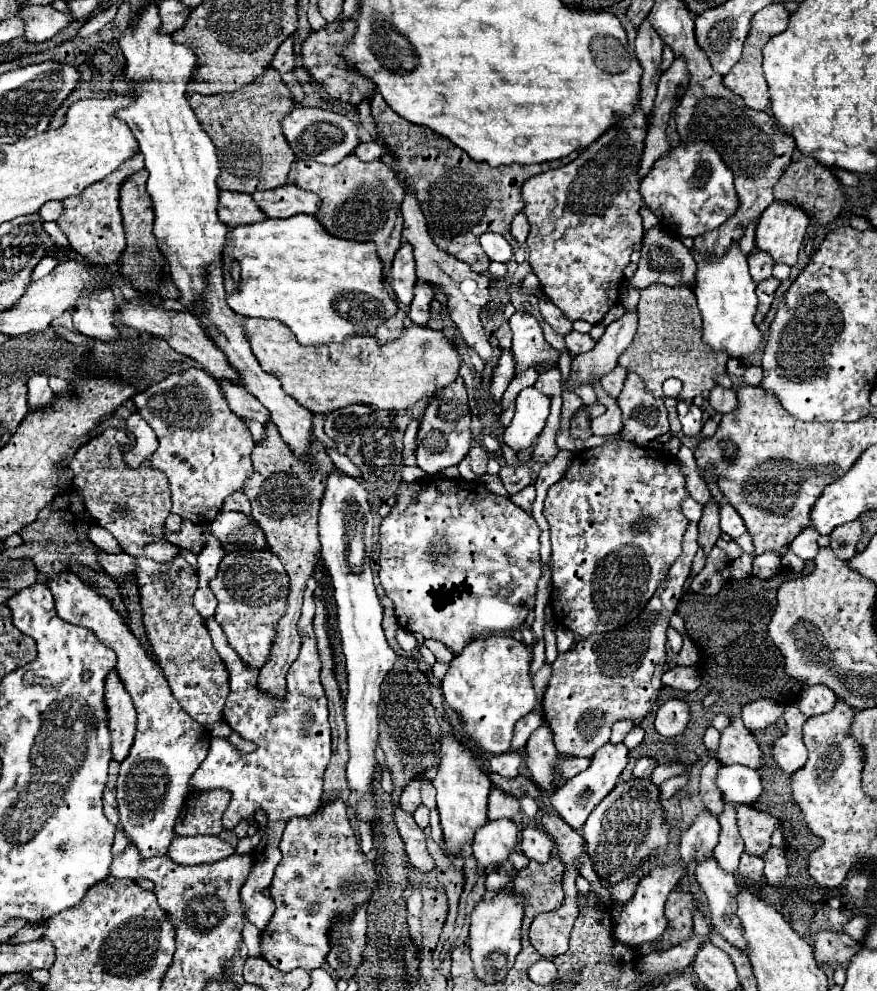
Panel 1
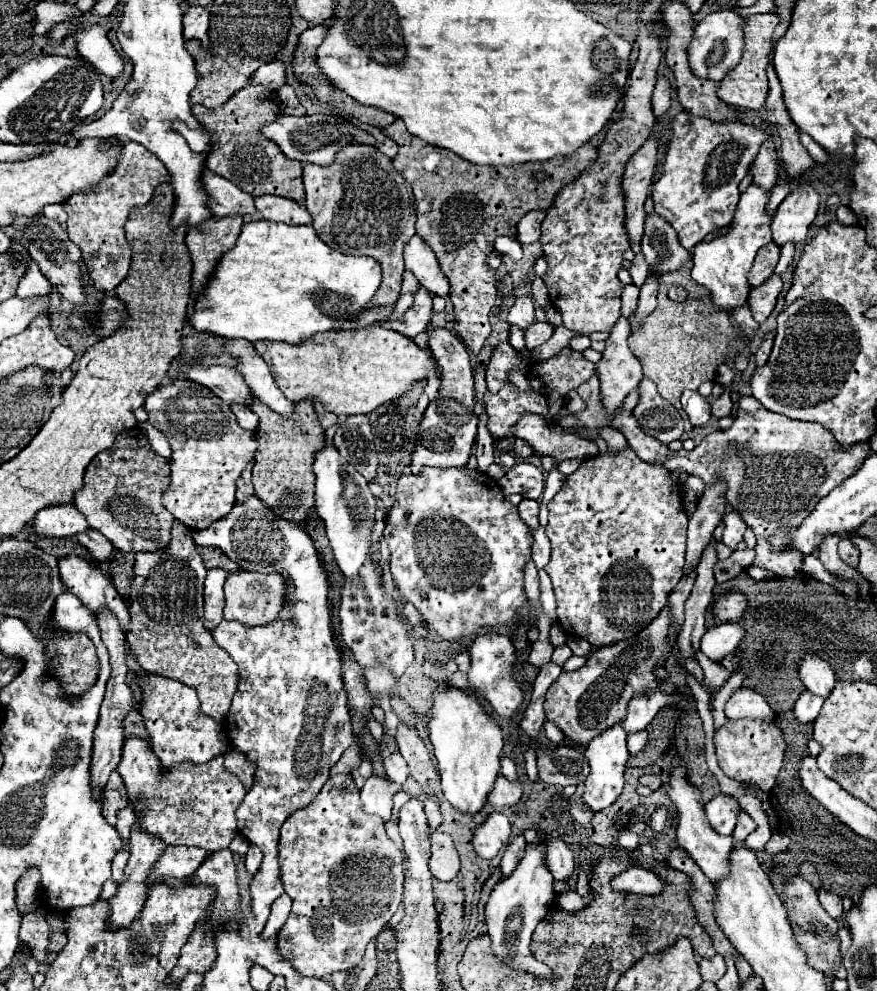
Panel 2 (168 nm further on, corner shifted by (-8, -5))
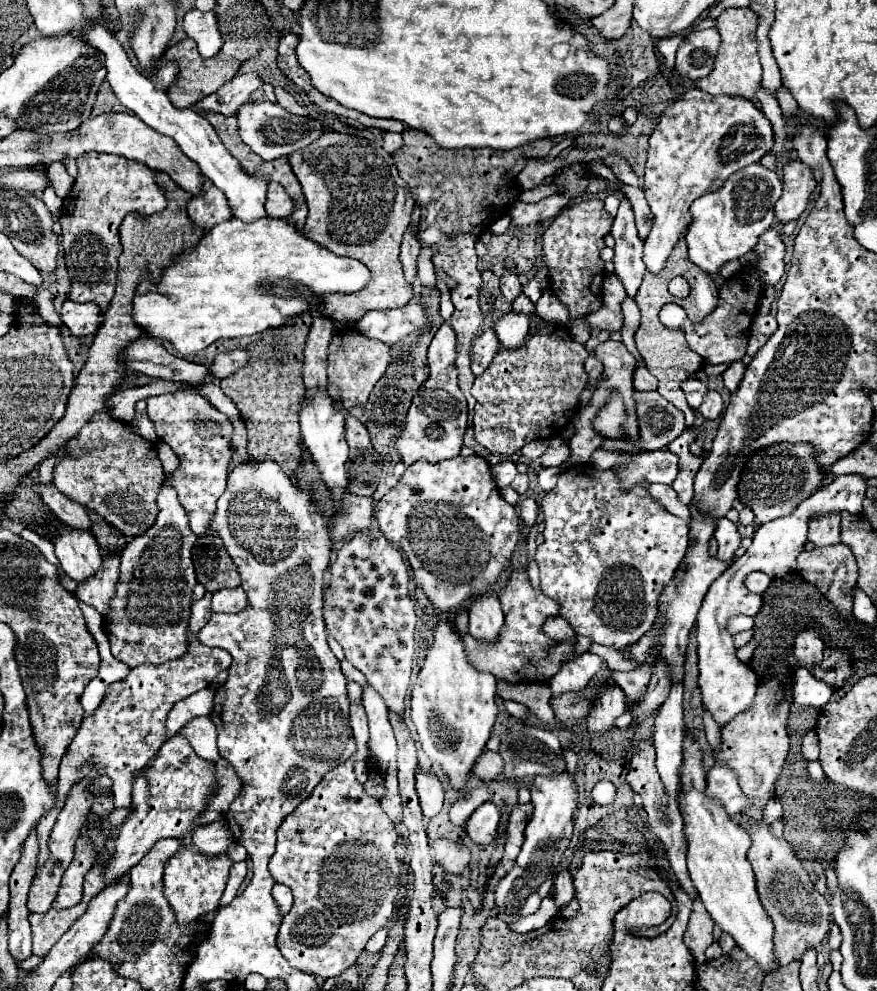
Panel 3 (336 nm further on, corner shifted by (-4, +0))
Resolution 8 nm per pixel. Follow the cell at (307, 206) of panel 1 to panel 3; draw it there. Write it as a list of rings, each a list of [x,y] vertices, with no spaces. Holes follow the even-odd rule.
[[[273,182],[267,188],[265,210],[267,210],[267,216],[273,216],[273,218],[289,218],[295,210],[295,204],[289,198],[289,194],[283,190],[283,186]]]

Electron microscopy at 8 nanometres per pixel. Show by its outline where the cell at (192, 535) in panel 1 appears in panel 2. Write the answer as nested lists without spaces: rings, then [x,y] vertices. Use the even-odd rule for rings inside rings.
[[[199,547],[199,553],[203,557],[203,563],[207,569],[223,569],[227,573],[233,573],[233,571],[239,571],[239,565],[233,563],[221,549],[213,549],[213,547]]]

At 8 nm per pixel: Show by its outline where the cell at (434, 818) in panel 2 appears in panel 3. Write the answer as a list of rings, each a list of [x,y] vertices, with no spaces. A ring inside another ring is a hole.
[[[417,772],[417,794],[425,818],[433,818],[441,812],[443,806],[443,786],[441,782],[425,772]]]

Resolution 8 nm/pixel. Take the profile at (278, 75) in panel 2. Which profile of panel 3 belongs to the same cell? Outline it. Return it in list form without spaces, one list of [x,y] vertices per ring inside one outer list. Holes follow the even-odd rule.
[[[247,72],[247,74],[237,74],[231,82],[227,82],[225,86],[221,86],[217,92],[205,96],[201,102],[197,102],[193,106],[193,110],[213,110],[213,112],[221,112],[225,116],[235,114],[235,110],[239,110],[241,104],[245,104],[251,96],[251,92],[259,90],[263,86],[263,80],[259,78],[259,74],[255,72]]]

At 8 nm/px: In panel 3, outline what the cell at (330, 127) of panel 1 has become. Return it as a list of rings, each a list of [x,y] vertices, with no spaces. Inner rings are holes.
[[[247,102],[237,110],[237,118],[239,118],[239,134],[243,142],[263,160],[275,160],[281,156],[289,156],[297,150],[303,150],[305,146],[309,146],[313,140],[321,138],[329,130],[327,124],[319,118],[295,116],[283,110],[279,104],[271,104],[271,102]]]

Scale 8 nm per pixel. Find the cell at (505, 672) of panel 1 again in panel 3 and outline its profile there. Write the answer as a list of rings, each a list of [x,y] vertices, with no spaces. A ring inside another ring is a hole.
[[[483,596],[469,610],[469,634],[487,646],[495,646],[503,626],[503,610],[497,596]]]

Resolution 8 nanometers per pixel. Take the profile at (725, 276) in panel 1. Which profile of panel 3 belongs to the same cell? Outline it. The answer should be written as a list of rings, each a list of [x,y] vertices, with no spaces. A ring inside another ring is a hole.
[[[751,164],[731,174],[723,188],[713,194],[705,194],[691,204],[693,222],[685,234],[689,246],[689,260],[707,274],[719,274],[725,262],[739,258],[755,248],[759,236],[775,222],[773,208],[781,196],[781,180],[775,172],[761,164]]]

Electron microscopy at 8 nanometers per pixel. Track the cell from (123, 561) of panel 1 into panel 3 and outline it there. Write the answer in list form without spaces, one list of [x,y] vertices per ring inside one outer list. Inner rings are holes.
[[[41,486],[41,498],[51,512],[73,530],[91,530],[91,520],[81,504],[71,502],[55,486]]]

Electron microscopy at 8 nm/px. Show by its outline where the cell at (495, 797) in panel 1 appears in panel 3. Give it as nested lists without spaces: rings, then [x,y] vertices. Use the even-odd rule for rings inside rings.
[[[485,750],[485,754],[481,756],[481,762],[477,762],[477,768],[473,768],[473,774],[485,782],[493,782],[497,778],[501,778],[503,774],[503,760],[499,754]]]

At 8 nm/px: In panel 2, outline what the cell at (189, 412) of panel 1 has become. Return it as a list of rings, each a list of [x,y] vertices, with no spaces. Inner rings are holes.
[[[189,379],[175,381],[171,385],[171,397],[175,401],[169,401],[169,385],[157,387],[147,399],[145,399],[145,411],[149,413],[149,423],[165,433],[173,457],[171,457],[171,483],[167,491],[163,493],[163,507],[181,523],[185,523],[193,531],[201,531],[209,527],[213,521],[223,519],[229,515],[229,511],[235,505],[235,481],[245,469],[249,461],[255,457],[257,441],[251,431],[243,431],[237,425],[237,419],[227,403],[223,403],[217,395],[213,395],[207,387],[199,387],[199,383],[193,383]]]

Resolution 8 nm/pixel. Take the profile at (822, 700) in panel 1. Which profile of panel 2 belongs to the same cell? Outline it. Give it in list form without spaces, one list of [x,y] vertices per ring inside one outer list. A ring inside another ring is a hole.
[[[805,653],[803,659],[799,661],[799,675],[801,675],[801,681],[805,683],[805,687],[809,691],[813,691],[815,695],[829,697],[829,693],[835,687],[833,667],[819,655]]]

